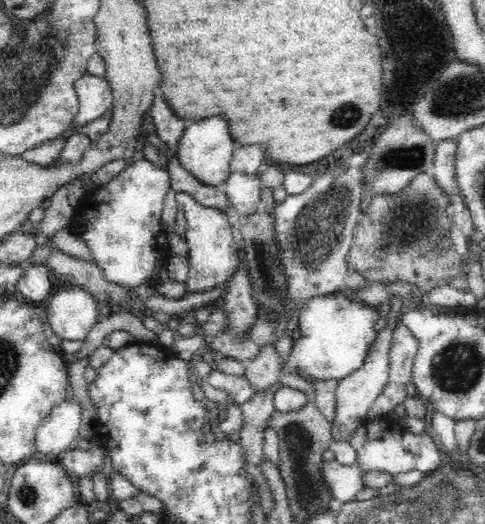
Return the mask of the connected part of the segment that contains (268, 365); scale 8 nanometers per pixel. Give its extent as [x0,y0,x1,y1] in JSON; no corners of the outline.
[245,344,284,393]

